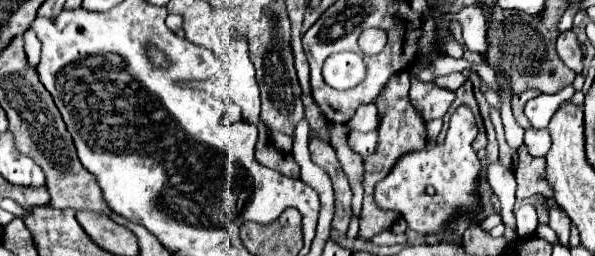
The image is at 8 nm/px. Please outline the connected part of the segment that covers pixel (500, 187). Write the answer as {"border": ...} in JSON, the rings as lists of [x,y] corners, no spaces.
{"border":[[[499,160],[487,166],[487,180],[491,184],[491,188],[495,190],[495,194],[499,196],[501,203],[502,221],[511,226],[517,235],[516,219],[513,212],[513,204],[515,204],[515,176],[509,168],[505,168]]]}

